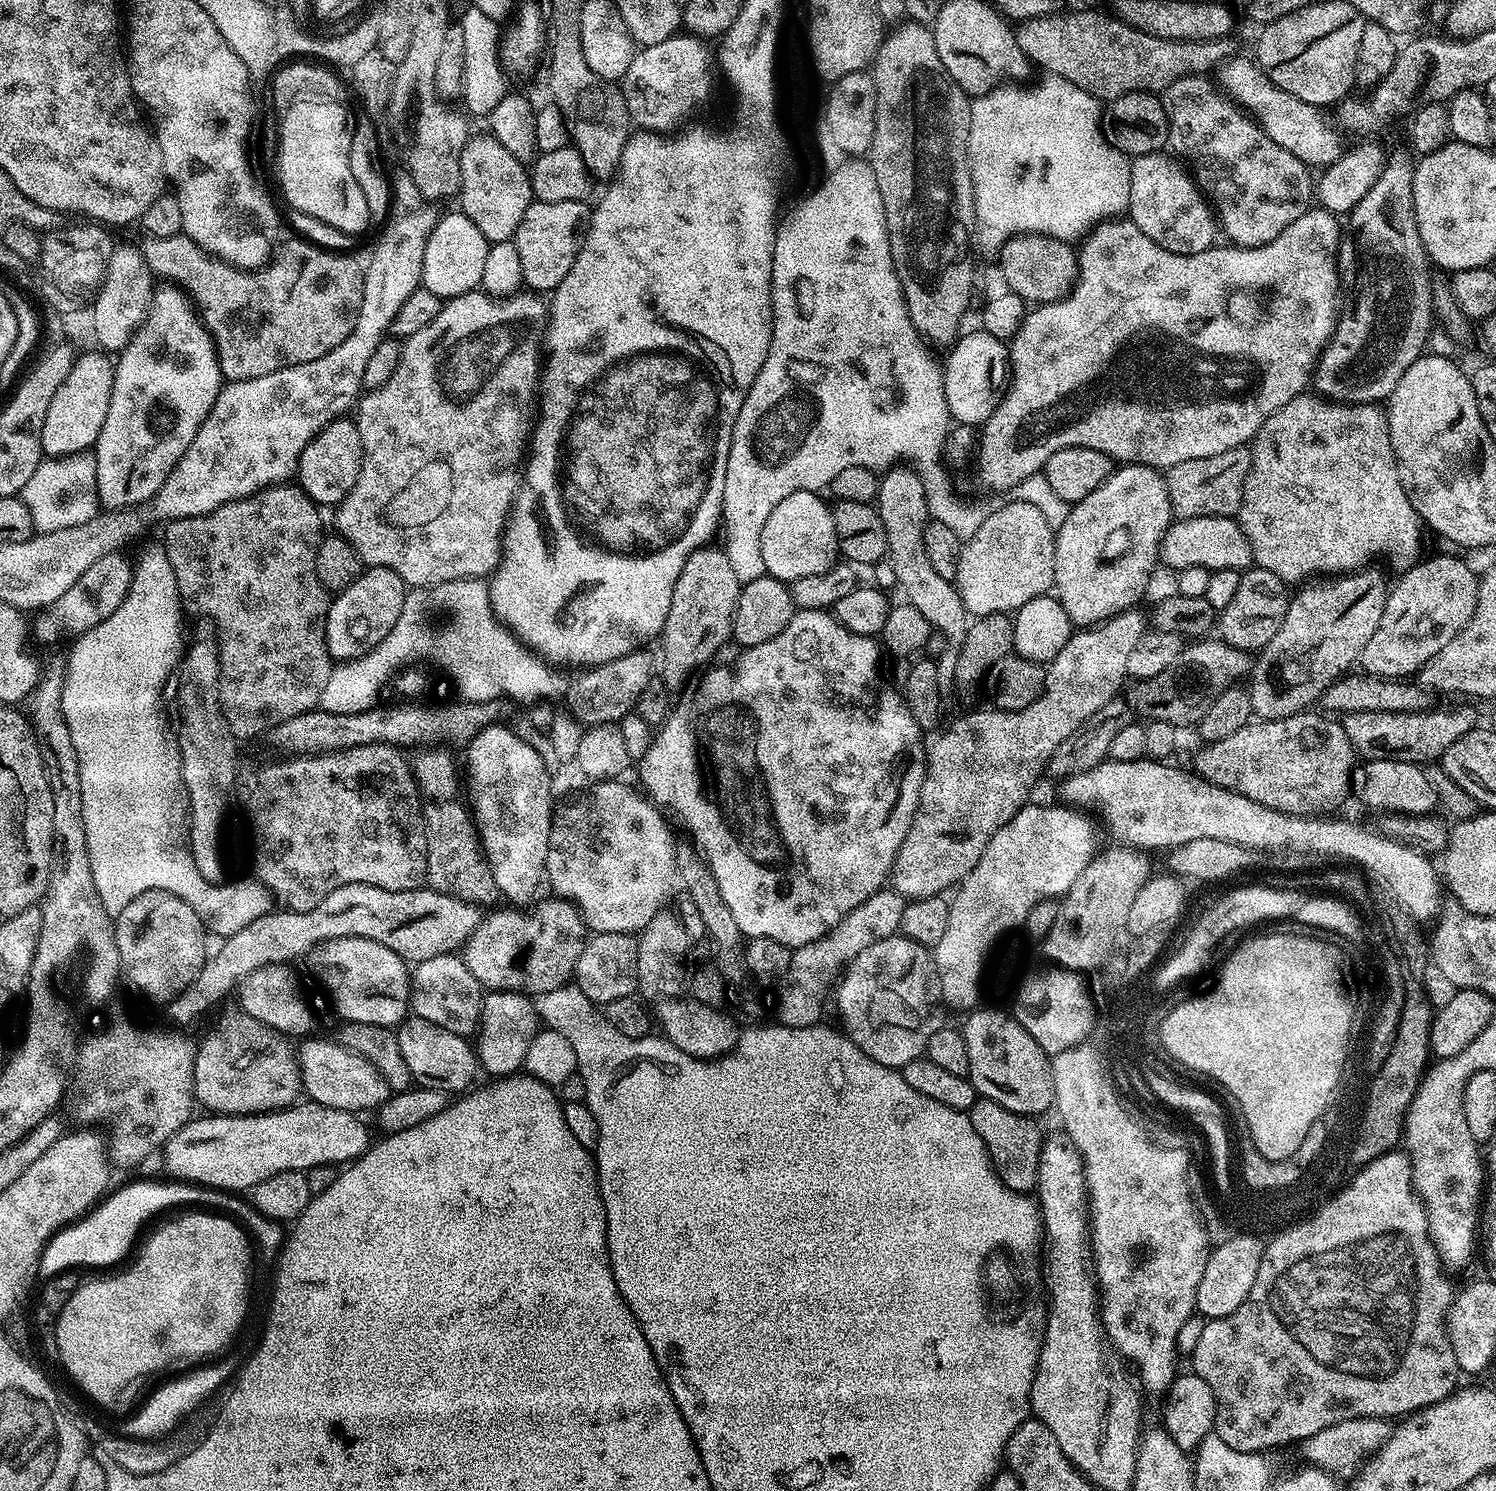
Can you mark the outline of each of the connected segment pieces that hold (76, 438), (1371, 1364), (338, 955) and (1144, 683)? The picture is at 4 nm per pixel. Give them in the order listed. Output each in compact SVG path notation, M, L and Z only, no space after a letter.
M81 351L77 355L70 374L66 374L66 382L58 386L58 394L54 394L50 410L46 410L46 422L42 426L42 453L45 457L61 458L87 453L96 443L102 422L106 422L116 369L103 351L95 351Z
M1393 1150L1365 1165L1311 1215L1277 1231L1272 1237L1273 1240L1269 1239L1264 1245L1262 1262L1258 1266L1258 1278L1254 1278L1254 1286L1250 1286L1246 1302L1242 1302L1242 1306L1238 1306L1234 1314L1208 1320L1198 1338L1198 1346L1194 1346L1190 1357L1191 1371L1198 1378L1202 1378L1202 1382L1206 1382L1214 1394L1214 1435L1222 1438L1226 1446L1239 1452L1267 1453L1272 1450L1268 1448L1280 1448L1283 1444L1299 1445L1318 1434L1318 1430L1326 1430L1326 1426L1334 1426L1338 1422L1354 1418L1407 1418L1421 1408L1442 1402L1457 1391L1462 1373L1458 1358L1454 1358L1454 1346L1448 1337L1448 1312L1452 1309L1454 1289L1452 1290L1451 1278L1444 1273L1445 1265L1442 1263L1440 1251L1436 1249L1429 1235L1428 1210L1414 1183L1412 1161L1407 1151Z
M334 938L313 948L306 957L320 984L332 995L332 1004L344 1020L351 1023L373 1023L374 1026L391 1028L399 1025L409 1015L412 982L409 965L394 950L386 950L382 942L370 942L370 938Z
M1200 638L1183 649L1176 661L1162 674L1154 674L1154 678L1135 681L1127 689L1126 699L1129 708L1141 721L1157 720L1170 722L1177 726L1183 724L1199 725L1200 720L1210 710L1210 706L1227 688L1249 675L1254 668L1251 655L1219 638Z

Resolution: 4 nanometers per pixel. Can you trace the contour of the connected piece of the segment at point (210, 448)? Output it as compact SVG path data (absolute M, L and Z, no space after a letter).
M420 212L417 216L404 216L397 224L392 224L388 228L388 233L381 238L376 244L376 249L372 252L368 264L364 268L364 297L362 298L362 306L358 314L358 322L354 322L354 330L350 330L350 334L346 338L346 342L342 342L338 346L334 346L334 350L330 350L330 354L322 354L322 358L318 358L314 362L302 362L298 366L290 366L282 370L274 370L270 374L262 374L258 378L250 378L249 380L233 380L225 383L220 389L218 398L214 402L214 406L210 410L210 414L202 422L202 426L198 430L198 434L194 438L194 442L190 442L190 446L186 450L186 454L174 466L174 470L166 478L166 482L157 490L154 497L154 505L156 504L156 512L163 518L168 520L181 520L182 518L190 518L191 516L201 516L207 512L212 512L218 506L222 506L226 502L234 502L246 498L250 494L260 491L261 488L271 488L273 484L282 484L289 479L288 476L297 471L298 461L302 450L306 450L306 446L315 438L316 433L324 428L332 420L337 419L341 414L353 407L357 403L358 397L361 395L363 382L362 373L366 370L366 362L370 362L370 354L374 354L374 350L378 350L378 346L386 339L386 333L389 331L393 322L394 314L398 314L398 310L402 308L402 302L406 302L406 298L410 298L410 294L414 294L416 288L422 284L422 258L426 250L426 242L428 235L432 233L433 217L428 217L426 213Z

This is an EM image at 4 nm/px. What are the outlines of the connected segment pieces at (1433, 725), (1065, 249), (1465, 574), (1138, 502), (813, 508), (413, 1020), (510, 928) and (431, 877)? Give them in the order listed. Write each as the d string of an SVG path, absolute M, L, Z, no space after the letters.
M1456 702L1460 704L1456 704L1453 708L1435 708L1435 706L1429 707L1427 710L1423 712L1349 712L1347 715L1343 717L1342 723L1344 725L1344 729L1346 730L1346 734L1350 738L1350 742L1352 743L1353 748L1356 749L1357 753L1365 761L1370 760L1397 760L1398 762L1410 762L1411 764L1419 764L1421 766L1427 765L1429 762L1427 760L1432 760L1435 758L1443 757L1444 752L1446 750L1450 750L1450 746L1454 746L1454 742L1458 742L1458 738L1462 738L1462 734L1470 734L1474 731L1476 727L1478 727L1478 720L1476 720L1476 712L1471 708L1471 703L1468 702Z
M1021 232L1011 236L999 245L1000 276L1005 280L1007 291L1015 296L1021 296L1029 305L1048 304L1051 300L1060 300L1071 291L1078 274L1078 254L1073 245L1066 240L1059 240L1053 236L1043 236L1037 232Z
M1433 554L1429 560L1421 559L1403 573L1397 584L1391 585L1386 606L1382 610L1382 618L1378 622L1378 630L1370 634L1370 642L1362 650L1359 663L1364 664L1363 671L1369 676L1386 676L1389 678L1408 678L1420 671L1420 668L1454 638L1470 622L1478 602L1478 576L1471 572L1459 556Z
M1144 464L1117 467L1098 490L1086 494L1086 498L1069 507L1066 522L1055 529L1054 592L1073 625L1099 624L1141 603L1139 600L1143 598L1152 580L1152 571L1160 560L1160 543L1173 522L1167 479L1157 469Z
M795 492L790 498L782 498L782 502L770 510L766 526L762 526L760 545L764 571L775 580L791 582L810 574L822 574L837 559L832 509L820 498L814 492Z
M414 1014L409 1015L395 1031L406 1066L419 1087L449 1094L460 1094L473 1087L472 1079L478 1073L478 1057L475 1047L465 1037L450 1034L450 1030L442 1030L442 1026L434 1026L434 1022L426 1022L426 1018Z
M563 898L551 899L542 901L529 916L519 907L504 906L508 908L490 916L485 915L481 919L480 925L470 934L462 949L464 964L481 986L498 992L522 992L535 998L550 990L558 990L575 977L578 958L586 943L586 921L572 901Z
M462 826L462 838L430 838L430 842L426 842L426 850L426 884L432 891L480 906L501 899L477 830Z

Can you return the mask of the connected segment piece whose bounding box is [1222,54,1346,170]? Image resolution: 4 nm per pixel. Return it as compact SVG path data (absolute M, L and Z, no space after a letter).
M1240 54L1223 65L1223 91L1241 108L1251 113L1279 148L1286 150L1303 164L1320 170L1339 159L1346 151L1346 144L1340 137L1339 130L1320 113L1323 111L1315 104L1302 102L1302 98L1294 98L1294 94L1286 94L1282 86L1274 86L1274 82L1270 82L1270 78L1255 59L1246 60L1244 56Z

